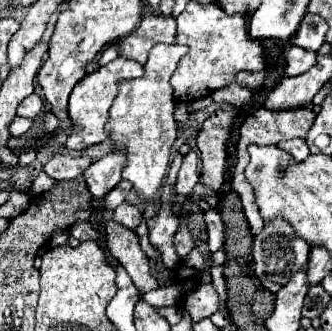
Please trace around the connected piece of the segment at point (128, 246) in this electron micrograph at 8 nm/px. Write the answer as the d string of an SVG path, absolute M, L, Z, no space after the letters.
M103 212L102 221L107 231L107 248L113 258L117 258L123 268L129 272L133 284L139 288L139 292L147 292L157 288L157 280L149 274L149 258L141 250L139 236L113 222L113 212Z

